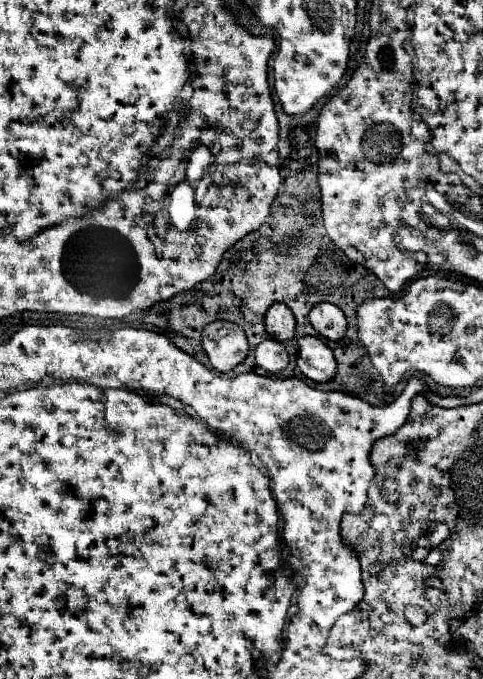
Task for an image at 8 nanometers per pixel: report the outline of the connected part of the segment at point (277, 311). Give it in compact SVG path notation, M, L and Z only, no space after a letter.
M273 304L265 314L265 328L269 338L277 342L287 342L295 336L295 318L285 304Z

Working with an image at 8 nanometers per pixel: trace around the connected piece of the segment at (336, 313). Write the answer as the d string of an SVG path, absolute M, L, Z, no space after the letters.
M329 302L317 304L309 312L309 320L311 320L311 326L327 340L341 340L345 336L345 330L347 330L345 314Z

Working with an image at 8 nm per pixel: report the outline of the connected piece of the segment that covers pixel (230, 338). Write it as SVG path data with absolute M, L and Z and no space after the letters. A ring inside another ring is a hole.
M225 320L207 324L203 330L203 348L219 372L229 372L249 354L249 342L241 326Z

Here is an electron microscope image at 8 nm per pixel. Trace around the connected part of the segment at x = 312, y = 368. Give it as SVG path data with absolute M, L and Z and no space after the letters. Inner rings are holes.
M303 336L297 340L299 356L297 366L305 378L313 382L327 382L335 376L337 364L331 348L315 336Z

